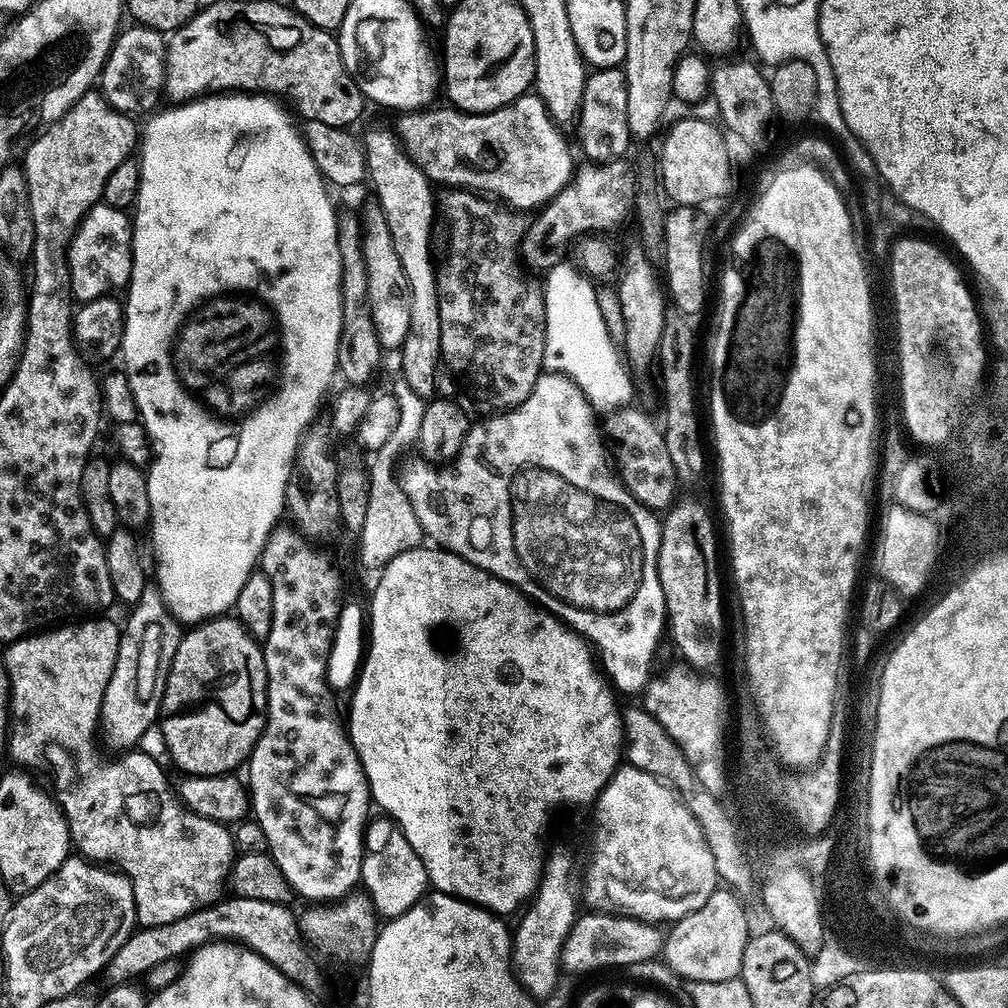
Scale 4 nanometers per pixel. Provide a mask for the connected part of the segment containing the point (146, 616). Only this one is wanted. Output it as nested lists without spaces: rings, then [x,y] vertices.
[[[148,582],[144,596],[131,609],[132,617],[128,625],[123,625],[120,634],[120,649],[112,677],[103,685],[104,701],[100,704],[100,716],[104,719],[104,732],[110,743],[121,744],[124,750],[139,745],[144,731],[153,727],[154,721],[161,715],[164,678],[168,675],[172,655],[182,635],[172,613],[165,609],[164,601],[156,598],[152,604],[151,596],[155,597],[157,592],[155,583]]]

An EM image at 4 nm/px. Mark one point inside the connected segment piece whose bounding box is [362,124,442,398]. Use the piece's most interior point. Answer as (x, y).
(403, 191)

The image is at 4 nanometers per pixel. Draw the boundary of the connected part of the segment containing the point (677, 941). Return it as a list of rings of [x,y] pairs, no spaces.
[[[717,887],[698,910],[686,914],[667,929],[662,959],[681,981],[726,982],[740,975],[742,954],[748,945],[748,912],[737,893]]]

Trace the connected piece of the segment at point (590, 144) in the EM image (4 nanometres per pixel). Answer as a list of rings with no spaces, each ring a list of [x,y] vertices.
[[[618,66],[595,69],[585,77],[583,98],[576,118],[578,138],[583,152],[591,163],[613,162],[625,157],[632,143],[626,110],[625,74]]]

